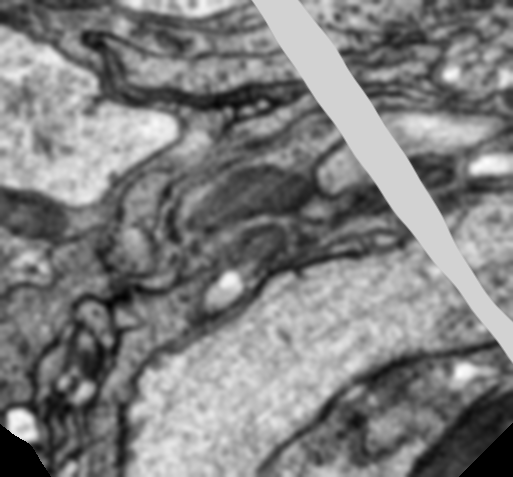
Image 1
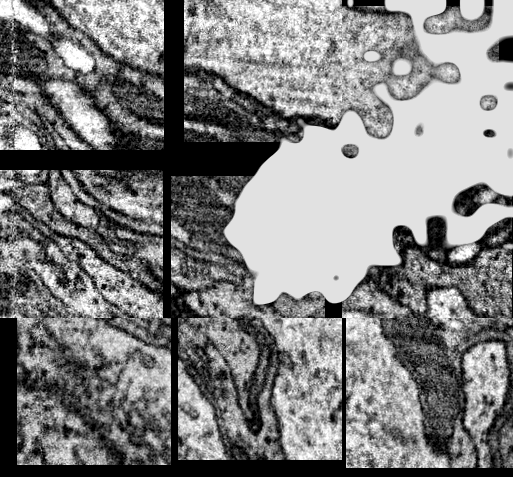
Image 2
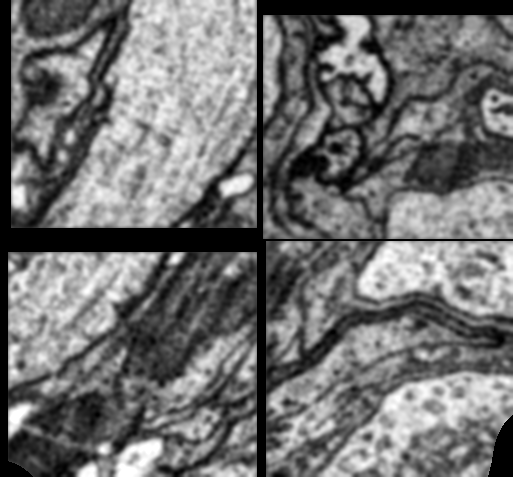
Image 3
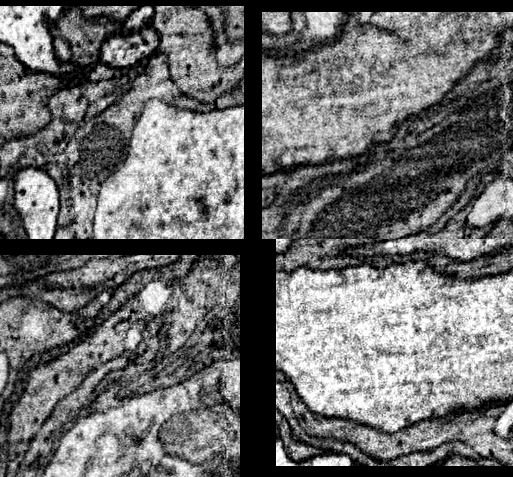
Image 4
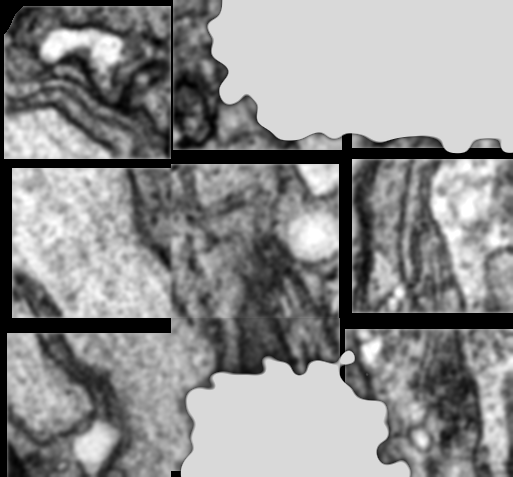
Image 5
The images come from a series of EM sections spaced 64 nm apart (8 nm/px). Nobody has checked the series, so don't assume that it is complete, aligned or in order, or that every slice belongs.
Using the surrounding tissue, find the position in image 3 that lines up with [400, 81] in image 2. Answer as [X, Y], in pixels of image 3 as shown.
[196, 45]

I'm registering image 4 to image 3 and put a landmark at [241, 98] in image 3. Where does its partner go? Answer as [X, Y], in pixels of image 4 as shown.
[417, 399]

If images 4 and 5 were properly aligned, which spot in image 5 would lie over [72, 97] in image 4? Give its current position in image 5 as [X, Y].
[194, 37]

